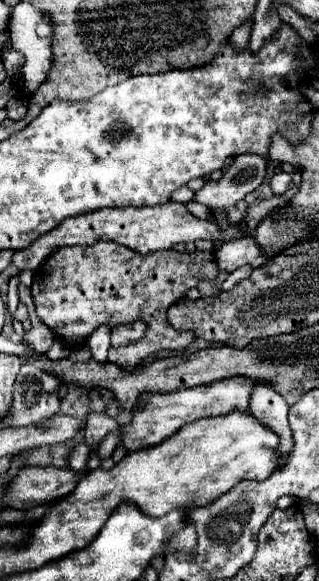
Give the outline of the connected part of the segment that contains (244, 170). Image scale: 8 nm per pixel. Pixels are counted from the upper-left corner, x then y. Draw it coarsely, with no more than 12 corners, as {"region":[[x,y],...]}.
{"region":[[241,154],[193,194],[193,202],[227,210],[261,186],[263,156]]}

